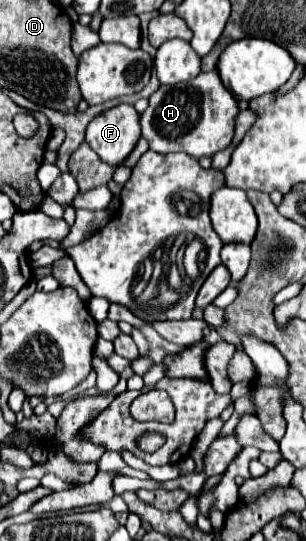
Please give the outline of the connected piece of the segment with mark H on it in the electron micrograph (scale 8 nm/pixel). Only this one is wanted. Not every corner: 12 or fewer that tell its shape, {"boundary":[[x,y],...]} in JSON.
{"boundary":[[216,70],[160,86],[140,116],[160,154],[232,142],[236,98]]}

